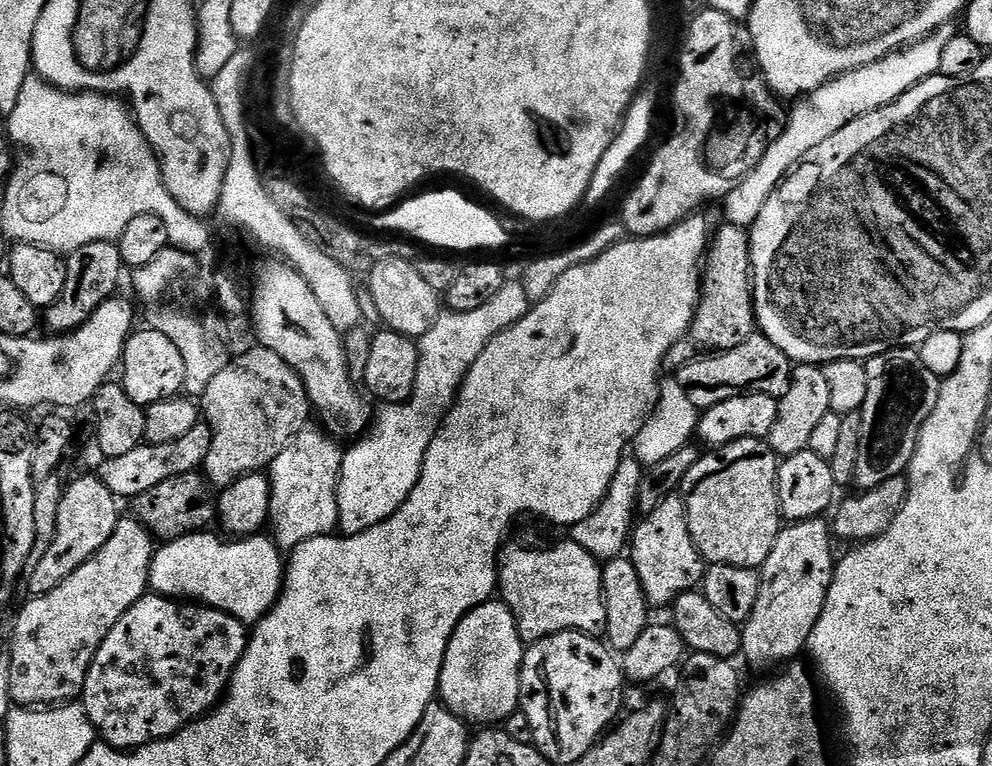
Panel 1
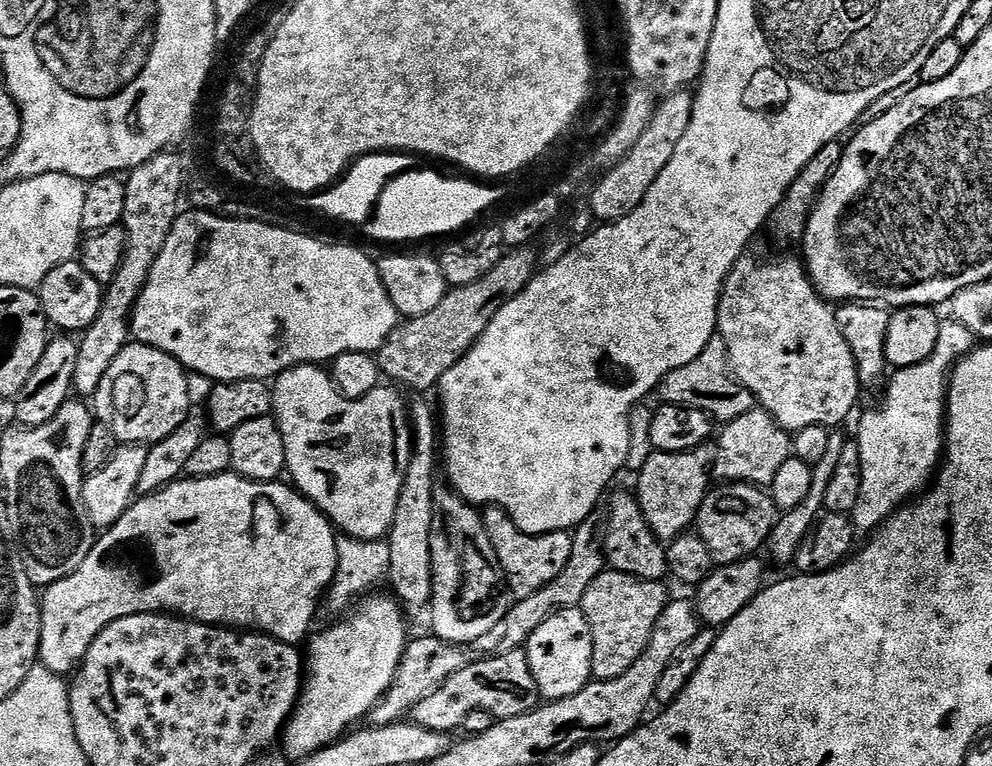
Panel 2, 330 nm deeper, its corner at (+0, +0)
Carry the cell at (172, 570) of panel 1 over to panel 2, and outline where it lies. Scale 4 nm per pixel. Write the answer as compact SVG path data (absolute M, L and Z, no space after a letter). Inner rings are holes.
M229 470L214 478L198 478L197 480L181 478L173 484L167 484L161 492L151 492L149 496L140 496L128 507L126 514L118 518L118 522L114 522L111 528L99 533L95 546L90 550L90 554L86 554L86 562L82 562L82 566L78 566L74 574L49 584L43 589L40 600L39 663L44 664L54 674L63 678L67 677L68 671L71 673L79 669L80 662L90 650L94 638L98 638L98 634L107 624L123 616L133 616L139 612L175 614L181 618L199 620L202 624L227 626L233 630L255 630L257 633L273 636L275 640L281 640L283 644L303 645L306 637L313 631L312 619L316 616L316 607L322 604L322 597L327 593L328 585L332 583L336 573L338 536L334 531L332 521L311 500L300 495L295 487L285 484L284 482L248 480Z

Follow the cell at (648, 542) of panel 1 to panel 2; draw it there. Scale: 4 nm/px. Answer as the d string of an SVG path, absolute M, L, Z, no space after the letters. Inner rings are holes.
M709 442L690 450L681 452L653 451L651 455L645 458L644 465L640 468L640 477L636 480L634 495L636 501L640 503L640 509L652 533L662 542L671 542L683 532L689 531L696 523L698 510L710 491L708 476L710 480L710 473L716 466L716 446L715 443Z

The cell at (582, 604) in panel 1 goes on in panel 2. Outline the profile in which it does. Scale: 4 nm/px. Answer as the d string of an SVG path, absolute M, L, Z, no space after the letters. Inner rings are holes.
M488 506L483 509L484 529L490 534L490 542L498 554L500 569L505 574L512 572L524 572L520 581L516 584L516 596L523 598L533 592L542 590L551 582L556 573L562 571L566 562L570 562L570 550L572 549L572 532L547 532L546 534L526 534L510 518L510 514L504 508Z

